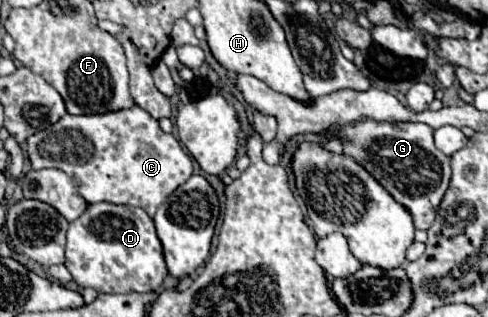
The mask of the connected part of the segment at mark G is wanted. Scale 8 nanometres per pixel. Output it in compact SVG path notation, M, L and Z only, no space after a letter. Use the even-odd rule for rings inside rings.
M357 122L355 126L345 126L341 130L327 130L333 136L349 136L353 142L345 144L345 154L357 158L385 188L387 192L401 202L415 220L415 228L429 230L439 202L447 192L451 182L451 158L443 154L433 144L433 128L427 124L387 124L387 122Z

